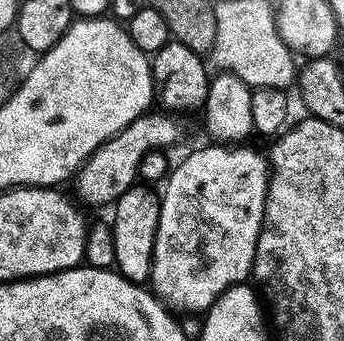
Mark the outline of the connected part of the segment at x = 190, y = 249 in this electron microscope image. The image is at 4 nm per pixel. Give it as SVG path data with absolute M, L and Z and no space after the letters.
M250 145L208 146L193 152L176 171L174 168L165 180L164 191L161 191L161 225L157 229L149 283L154 294L175 313L206 313L229 288L246 284L252 278L267 212L267 194L271 184L268 156L254 151Z

